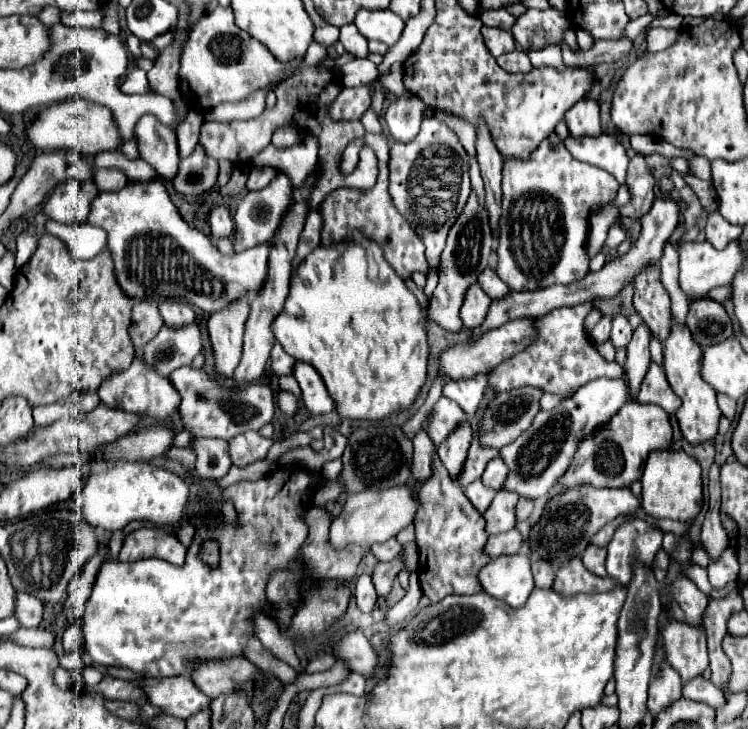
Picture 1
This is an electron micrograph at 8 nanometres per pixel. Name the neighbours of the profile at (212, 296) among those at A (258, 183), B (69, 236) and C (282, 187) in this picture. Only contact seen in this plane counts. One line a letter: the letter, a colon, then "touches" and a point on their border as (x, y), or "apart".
A: apart
B: touches (100, 228)
C: touches (252, 247)

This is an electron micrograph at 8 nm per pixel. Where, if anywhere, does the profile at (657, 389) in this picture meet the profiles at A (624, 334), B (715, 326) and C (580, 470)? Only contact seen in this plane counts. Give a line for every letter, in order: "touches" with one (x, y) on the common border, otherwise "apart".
A: apart
B: apart
C: touches (654, 404)

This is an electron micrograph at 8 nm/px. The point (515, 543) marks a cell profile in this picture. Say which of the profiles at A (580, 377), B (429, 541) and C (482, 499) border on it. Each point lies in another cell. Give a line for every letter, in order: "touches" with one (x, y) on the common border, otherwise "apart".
A: apart
B: touches (483, 548)
C: apart

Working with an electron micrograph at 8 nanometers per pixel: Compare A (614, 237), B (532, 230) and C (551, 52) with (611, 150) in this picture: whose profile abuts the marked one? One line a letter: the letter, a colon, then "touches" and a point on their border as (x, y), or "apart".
A: apart
B: touches (591, 163)
C: apart

